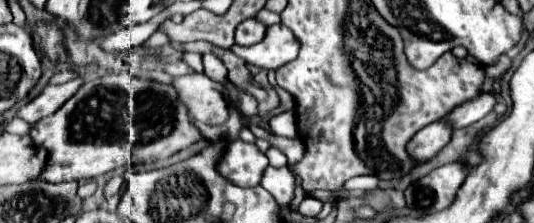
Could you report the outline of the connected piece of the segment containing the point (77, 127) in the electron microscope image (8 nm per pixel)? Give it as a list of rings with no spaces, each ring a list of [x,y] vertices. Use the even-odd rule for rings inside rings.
[[[127,71],[105,73],[85,81],[63,107],[33,123],[29,137],[35,147],[47,151],[47,161],[37,181],[49,183],[91,181],[123,165],[167,159],[203,139],[189,125],[185,105],[181,105],[171,85],[139,79]]]

